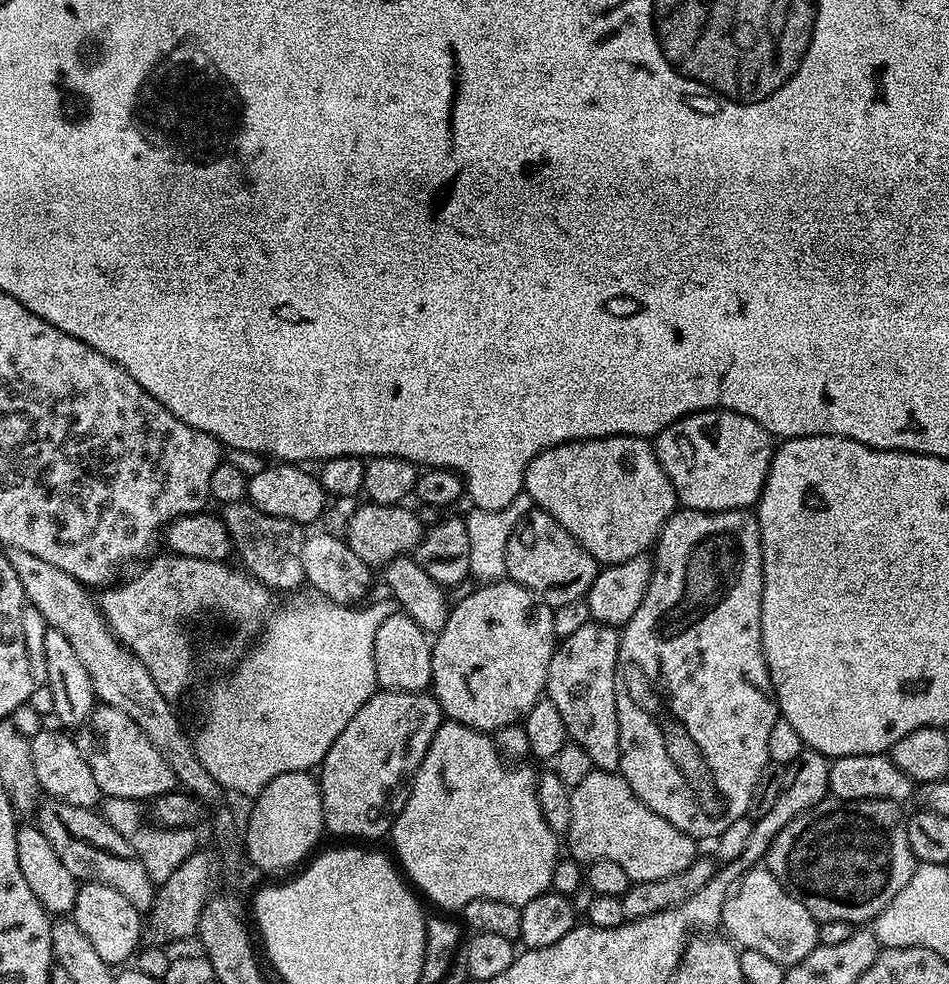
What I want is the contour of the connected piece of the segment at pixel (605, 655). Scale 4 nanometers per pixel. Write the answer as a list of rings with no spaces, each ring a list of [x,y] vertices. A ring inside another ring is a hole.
[[[589,622],[557,643],[550,658],[547,699],[558,706],[571,743],[590,754],[593,769],[616,772],[620,766],[618,706],[616,705],[616,663],[620,632],[608,624]]]

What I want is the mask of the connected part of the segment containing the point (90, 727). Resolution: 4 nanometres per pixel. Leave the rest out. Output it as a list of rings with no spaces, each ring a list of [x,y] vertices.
[[[97,703],[83,724],[75,729],[74,739],[78,750],[82,750],[82,758],[86,758],[94,773],[101,797],[151,802],[156,796],[177,787],[174,770],[154,742],[150,742],[140,727],[122,714],[122,710],[114,710],[114,706]]]

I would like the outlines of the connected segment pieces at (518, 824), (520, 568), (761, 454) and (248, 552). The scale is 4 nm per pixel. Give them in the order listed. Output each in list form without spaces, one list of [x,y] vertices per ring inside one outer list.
[[[445,719],[438,726],[422,762],[411,773],[412,789],[396,820],[394,816],[391,821],[390,841],[403,875],[422,896],[424,891],[425,901],[433,900],[440,907],[437,909],[462,910],[466,902],[474,902],[474,898],[494,898],[498,902],[523,906],[551,889],[558,859],[558,836],[550,830],[538,806],[537,773],[518,767],[522,766],[506,762],[489,733]]]
[[[533,510],[514,526],[506,542],[505,570],[507,579],[521,584],[539,603],[553,609],[587,597],[598,565],[593,556],[550,514]]]
[[[709,410],[692,412],[666,426],[666,430],[654,437],[654,447],[658,462],[662,470],[666,470],[666,478],[670,478],[676,491],[676,499],[683,507],[703,512],[725,512],[735,508],[748,510],[759,501],[770,470],[774,437],[758,422],[742,414]]]
[[[247,499],[239,500],[238,502],[230,502],[229,504],[223,505],[219,509],[218,515],[221,520],[224,522],[224,526],[226,530],[228,531],[228,534],[230,538],[232,539],[232,546],[235,552],[235,555],[238,557],[240,555],[240,560],[239,563],[242,565],[243,571],[247,572],[248,575],[253,576],[255,580],[260,581],[261,584],[264,584],[269,590],[275,590],[276,588],[280,592],[288,592],[291,593],[293,590],[291,588],[296,588],[299,586],[299,584],[303,585],[305,583],[305,576],[302,568],[302,546],[303,542],[306,537],[306,528],[305,525],[303,524],[296,524],[294,523],[293,520],[287,520],[286,518],[278,518],[274,514],[266,514],[262,510],[258,510],[251,504]]]

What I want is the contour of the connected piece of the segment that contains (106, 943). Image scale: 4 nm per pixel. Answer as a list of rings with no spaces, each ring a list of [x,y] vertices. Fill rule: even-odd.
[[[81,883],[76,890],[76,901],[70,913],[70,919],[86,934],[86,938],[94,950],[98,953],[102,962],[113,966],[124,966],[124,964],[135,957],[141,947],[140,924],[142,928],[142,914],[118,890],[114,890],[105,884]]]

